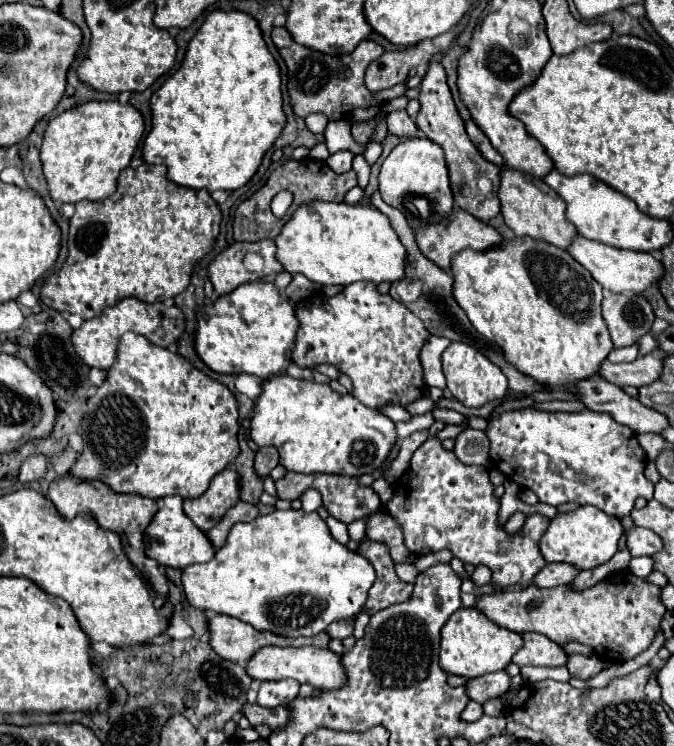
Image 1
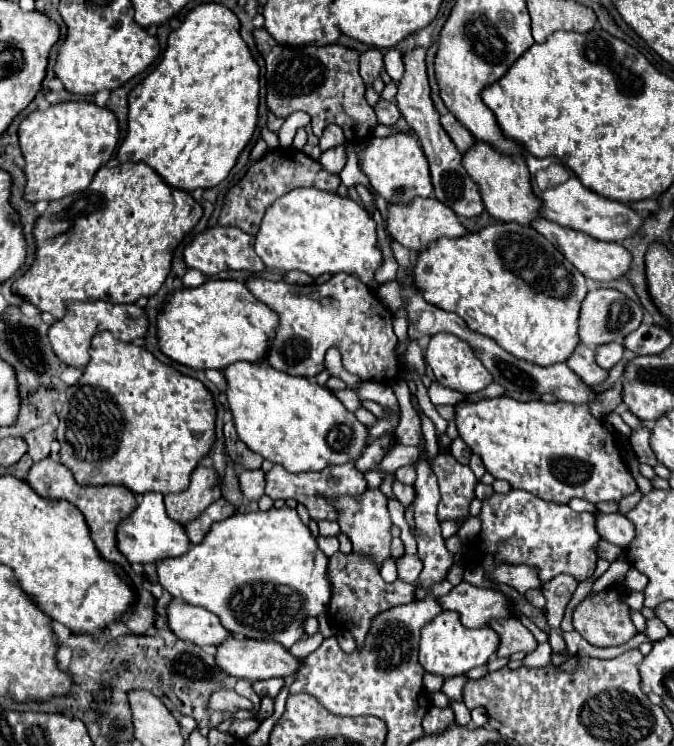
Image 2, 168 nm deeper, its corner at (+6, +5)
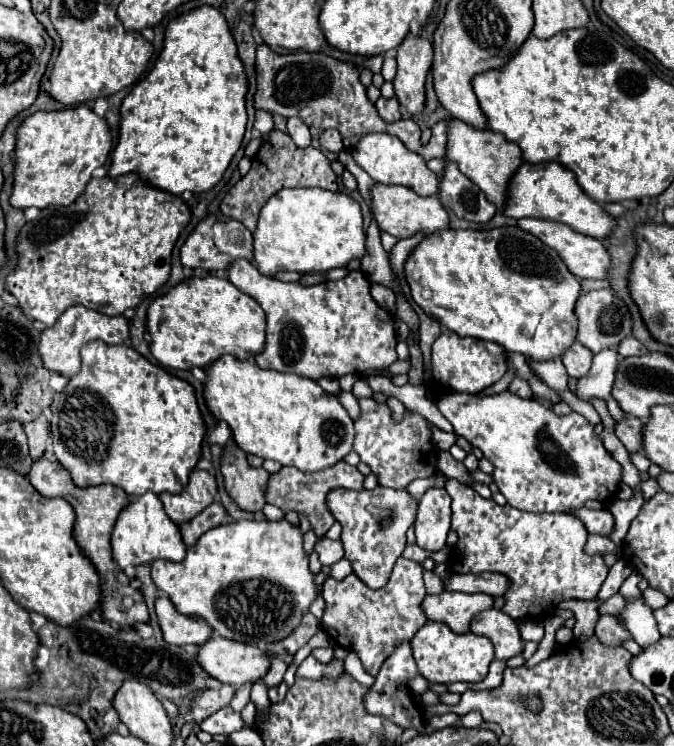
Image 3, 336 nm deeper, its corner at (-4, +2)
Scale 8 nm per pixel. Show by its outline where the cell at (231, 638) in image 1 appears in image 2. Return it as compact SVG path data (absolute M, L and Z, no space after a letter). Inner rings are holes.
M173 599L167 607L169 615L169 627L171 631L183 639L193 641L199 647L219 647L225 643L225 639L231 639L229 631L221 627L221 621L211 611L205 611L203 607L195 607L189 603L181 603L179 599Z

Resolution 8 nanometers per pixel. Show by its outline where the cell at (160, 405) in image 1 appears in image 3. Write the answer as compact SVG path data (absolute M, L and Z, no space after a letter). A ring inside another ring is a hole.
M87 342L81 350L81 370L71 376L69 384L51 402L51 438L53 452L59 464L69 470L77 486L113 484L123 488L129 496L145 492L179 494L195 468L201 442L205 436L205 422L197 408L193 386L185 380L167 374L161 366L151 364L131 346L109 346L105 342Z

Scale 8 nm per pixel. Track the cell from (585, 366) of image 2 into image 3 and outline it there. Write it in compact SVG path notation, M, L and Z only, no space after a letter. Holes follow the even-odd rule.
M573 342L561 356L563 366L567 370L569 376L573 378L581 378L587 374L587 370L591 368L591 360L593 360L593 352L587 350L583 344Z

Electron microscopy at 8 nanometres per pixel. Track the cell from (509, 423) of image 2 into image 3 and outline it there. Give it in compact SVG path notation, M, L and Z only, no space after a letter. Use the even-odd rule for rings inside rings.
M425 384L439 412L453 424L455 434L463 436L469 444L479 448L487 460L493 462L495 484L513 508L527 512L567 512L581 508L587 500L607 502L615 496L621 466L607 454L599 436L593 436L593 426L577 412L569 416L557 416L553 410L541 406L535 400L523 400L509 390L501 394L481 396L465 392L449 392L437 384Z

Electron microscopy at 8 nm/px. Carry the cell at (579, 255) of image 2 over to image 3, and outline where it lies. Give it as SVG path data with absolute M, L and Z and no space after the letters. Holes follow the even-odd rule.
M521 218L517 222L517 226L521 230L527 230L529 234L533 234L535 238L539 238L551 250L555 250L559 254L559 258L563 258L563 262L571 270L571 274L575 274L577 278L605 278L607 268L609 268L609 254L607 254L605 246L597 238L583 236L583 234L571 230L567 224L561 224L561 222L555 222L555 220Z

